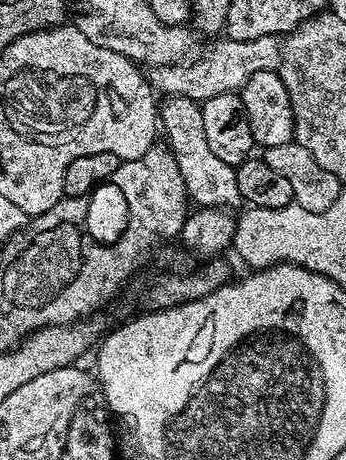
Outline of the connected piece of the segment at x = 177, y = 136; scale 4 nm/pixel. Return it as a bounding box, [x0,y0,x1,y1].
[157,96,240,208]

